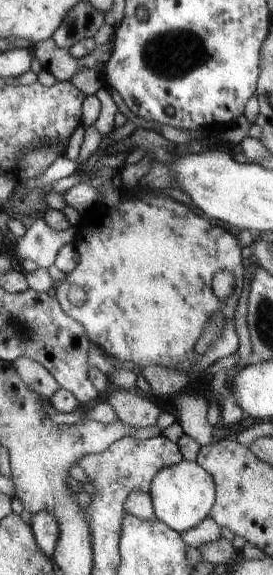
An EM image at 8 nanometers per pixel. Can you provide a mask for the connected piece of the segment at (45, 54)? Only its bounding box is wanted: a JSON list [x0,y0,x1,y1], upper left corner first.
[33,38,81,81]

